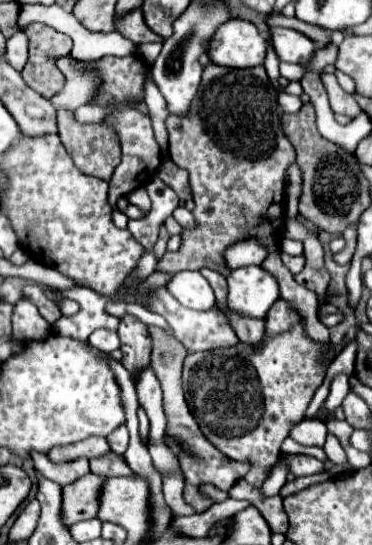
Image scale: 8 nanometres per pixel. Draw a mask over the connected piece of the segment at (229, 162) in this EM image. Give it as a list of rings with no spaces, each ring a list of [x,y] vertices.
[[[210,63],[204,69],[200,95],[192,105],[190,117],[168,117],[166,129],[170,159],[190,173],[194,193],[192,213],[198,227],[184,229],[182,247],[176,253],[166,253],[156,269],[178,273],[182,269],[210,267],[222,275],[230,275],[224,265],[224,251],[244,239],[262,239],[270,247],[270,255],[262,267],[278,279],[280,297],[302,315],[302,323],[314,341],[328,343],[328,327],[316,315],[320,307],[318,295],[294,281],[274,247],[280,243],[280,227],[284,223],[284,173],[296,159],[296,153],[282,133],[276,91],[264,67],[228,69]]]

